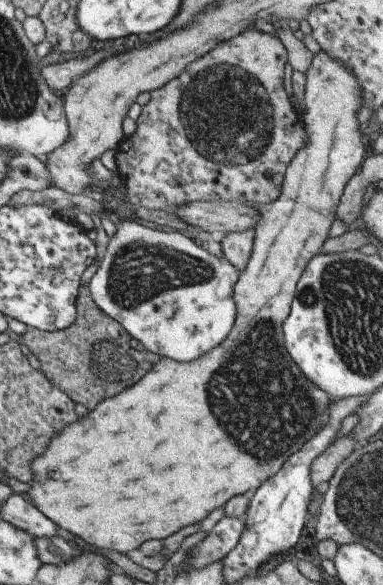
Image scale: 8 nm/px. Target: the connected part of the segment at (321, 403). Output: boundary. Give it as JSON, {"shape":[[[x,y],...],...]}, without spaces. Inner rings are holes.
{"shape":[[[321,50],[314,54],[311,67],[306,73],[305,107],[302,114],[303,125],[305,125],[305,131],[307,131],[307,143],[305,143],[303,149],[299,149],[299,153],[295,153],[293,161],[287,166],[287,173],[285,173],[285,179],[283,179],[283,189],[281,189],[277,201],[263,205],[255,204],[255,209],[259,211],[261,219],[257,223],[249,265],[240,272],[239,279],[233,289],[233,301],[235,301],[237,310],[233,329],[222,343],[215,346],[215,349],[207,351],[203,357],[199,357],[195,361],[180,362],[169,357],[162,357],[153,366],[153,369],[139,380],[137,385],[125,389],[123,393],[119,393],[111,399],[101,401],[93,411],[89,411],[89,415],[85,415],[83,419],[63,427],[49,441],[47,451],[31,463],[33,483],[31,483],[31,489],[29,489],[27,495],[33,501],[33,505],[45,517],[49,517],[53,523],[57,523],[65,531],[81,537],[85,543],[89,543],[95,549],[119,551],[123,554],[135,551],[135,549],[140,549],[146,541],[164,540],[169,535],[173,535],[173,533],[177,533],[181,529],[193,525],[193,523],[203,521],[213,509],[223,507],[233,497],[247,493],[252,494],[285,465],[285,461],[291,457],[291,454],[297,453],[321,427],[325,427],[327,417],[329,417],[327,411],[329,411],[329,405],[333,403],[334,398],[329,397],[323,389],[319,389],[313,381],[309,381],[309,377],[305,377],[301,373],[301,369],[295,365],[291,355],[285,349],[285,335],[282,327],[283,322],[289,317],[291,303],[295,299],[296,283],[303,275],[307,263],[321,251],[325,240],[329,237],[329,229],[331,229],[331,225],[336,219],[337,207],[339,207],[339,201],[341,201],[345,186],[348,185],[349,180],[359,170],[364,161],[365,143],[361,139],[362,130],[359,121],[357,121],[357,113],[359,113],[362,106],[361,99],[363,99],[363,91],[361,91],[359,79],[351,73],[349,67],[337,63],[335,59],[331,59],[327,53],[323,53]],[[239,421],[243,421],[243,429],[237,427]]]}

